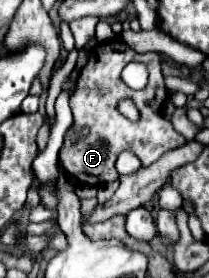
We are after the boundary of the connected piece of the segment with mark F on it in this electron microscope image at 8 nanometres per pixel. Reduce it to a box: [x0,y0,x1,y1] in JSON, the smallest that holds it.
[60,41,186,185]

